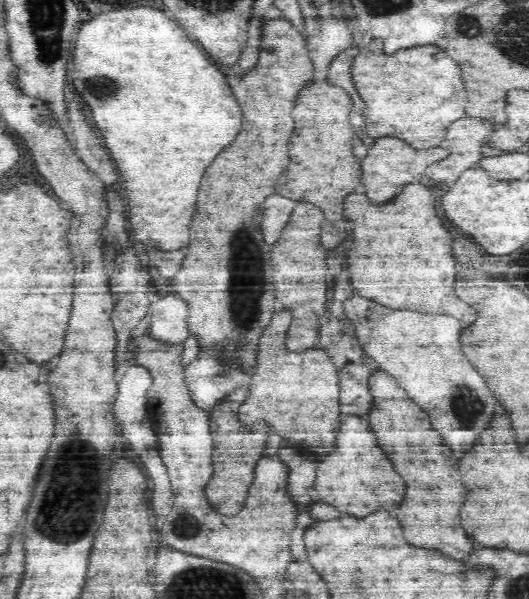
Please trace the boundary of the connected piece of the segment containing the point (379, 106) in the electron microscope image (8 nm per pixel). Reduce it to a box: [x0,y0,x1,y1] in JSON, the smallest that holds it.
[352,34,468,150]

